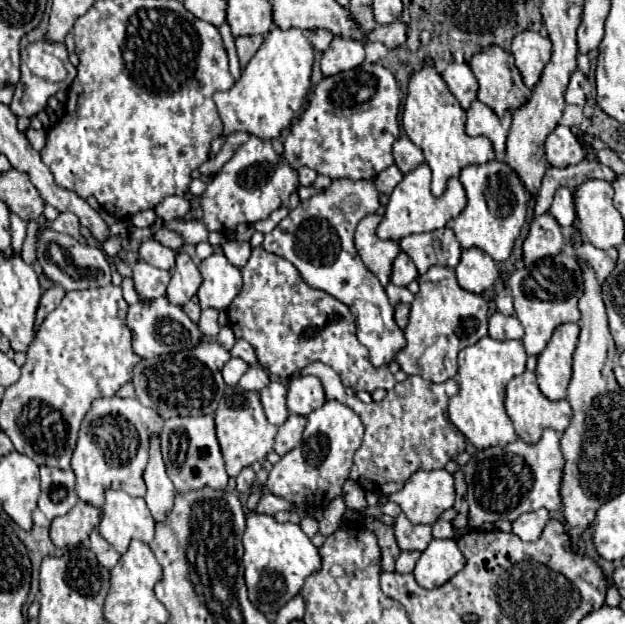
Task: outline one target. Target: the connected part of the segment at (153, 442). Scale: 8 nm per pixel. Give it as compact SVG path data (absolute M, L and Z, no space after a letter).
M152 435L148 449L148 465L144 469L146 481L146 505L156 521L164 521L164 513L172 507L174 501L174 485L166 475L164 461L160 455L160 439Z

